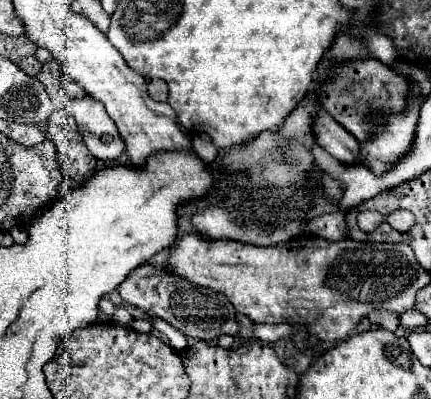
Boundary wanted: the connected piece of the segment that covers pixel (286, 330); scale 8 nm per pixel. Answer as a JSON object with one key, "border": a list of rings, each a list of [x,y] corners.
{"border":[[[258,324],[254,326],[254,338],[262,342],[276,342],[284,336],[290,336],[294,332],[294,326],[290,324]]]}

